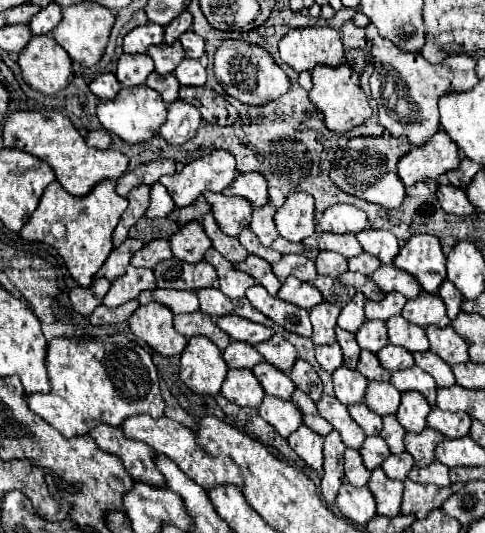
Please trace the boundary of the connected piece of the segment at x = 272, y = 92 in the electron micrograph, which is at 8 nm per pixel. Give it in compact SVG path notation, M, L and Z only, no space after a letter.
M222 40L220 48L214 54L214 76L228 96L234 96L242 104L252 106L264 106L290 90L286 72L272 60L272 56L262 46L246 40Z

